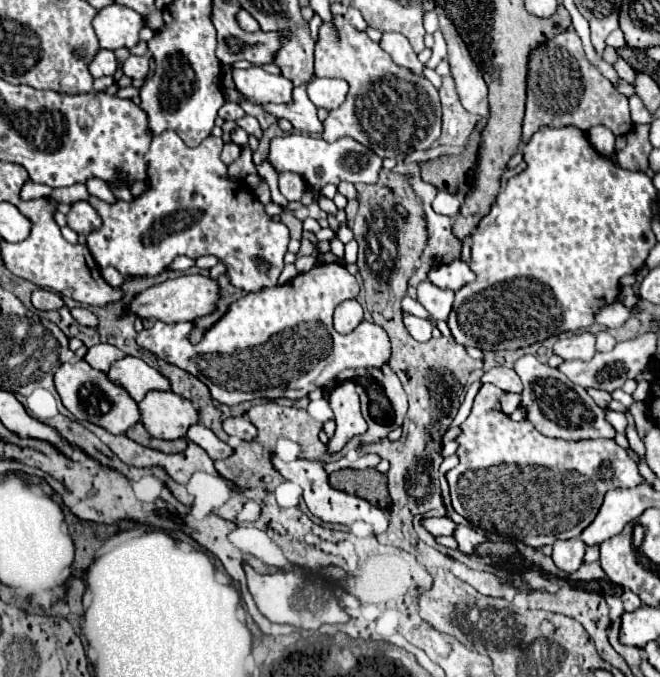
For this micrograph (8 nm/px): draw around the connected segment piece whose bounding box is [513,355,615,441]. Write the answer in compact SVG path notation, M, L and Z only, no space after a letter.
M525 355L515 361L515 373L521 377L523 391L521 403L527 409L527 421L545 435L545 437L559 437L567 441L581 441L581 439L613 439L615 429L605 419L605 409L599 407L583 387L575 385L559 369L551 369L549 365L541 363L535 355Z

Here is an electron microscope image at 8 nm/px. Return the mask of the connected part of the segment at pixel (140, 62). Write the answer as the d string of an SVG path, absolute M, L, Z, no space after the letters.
M131 55L123 63L123 73L129 75L131 79L145 79L149 73L149 59L147 57L135 57Z

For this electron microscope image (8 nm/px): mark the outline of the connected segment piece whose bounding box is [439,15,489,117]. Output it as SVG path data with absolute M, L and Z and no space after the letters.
M439 15L441 33L449 45L449 65L451 75L457 85L457 93L461 99L461 105L475 115L487 117L489 105L487 105L487 85L483 81L483 75L479 73L479 67L475 65L467 45L459 37L455 25L445 17Z

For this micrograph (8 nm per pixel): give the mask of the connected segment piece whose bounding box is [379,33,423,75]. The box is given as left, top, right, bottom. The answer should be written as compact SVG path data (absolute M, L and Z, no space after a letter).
M383 33L383 39L379 45L383 51L387 51L391 55L391 59L399 67L409 69L415 75L423 75L423 63L419 63L417 53L411 49L409 41L401 33Z

